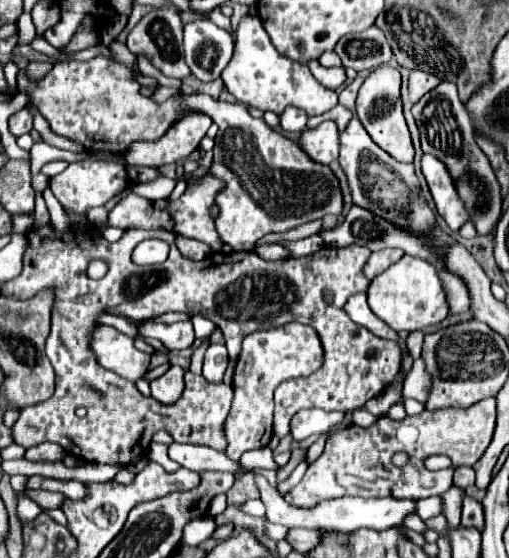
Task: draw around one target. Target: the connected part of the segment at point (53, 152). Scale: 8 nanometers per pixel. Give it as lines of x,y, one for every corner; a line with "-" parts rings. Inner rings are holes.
36,141
30,149
30,161
32,161
32,173
40,173
42,165
44,163
50,163
54,159
64,159
68,163
74,163
74,161
82,161
89,155
88,151
84,153
70,153
70,151
62,151
58,147
52,147
44,141

